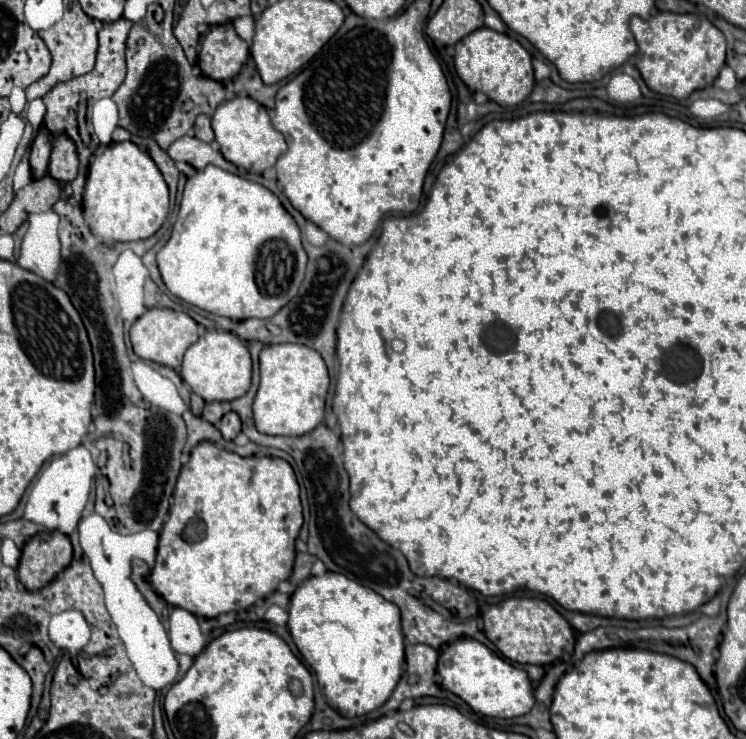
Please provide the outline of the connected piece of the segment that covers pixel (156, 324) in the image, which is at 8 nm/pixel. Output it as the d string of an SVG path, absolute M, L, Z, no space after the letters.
M149 308L129 330L133 352L141 360L151 360L163 366L171 366L173 370L179 370L183 352L199 338L197 336L197 322L187 316L185 312L175 312L169 308Z

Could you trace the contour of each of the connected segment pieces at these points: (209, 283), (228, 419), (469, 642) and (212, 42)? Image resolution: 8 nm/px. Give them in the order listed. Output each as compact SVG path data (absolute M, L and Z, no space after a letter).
M207 166L187 180L177 222L169 242L157 254L157 264L173 296L219 316L247 320L271 318L297 294L305 276L307 254L301 244L297 222L271 190L217 166Z
M229 412L223 416L223 420L219 422L219 432L223 434L223 438L227 442L231 442L239 432L241 432L241 420L235 412Z
M459 638L443 646L439 654L437 672L441 686L457 694L471 706L473 712L491 718L515 718L527 714L535 704L534 689L523 668L513 668L511 662L491 652L485 644L473 638Z
M221 24L203 36L199 68L207 78L223 82L239 74L247 56L249 46L237 36L233 24Z

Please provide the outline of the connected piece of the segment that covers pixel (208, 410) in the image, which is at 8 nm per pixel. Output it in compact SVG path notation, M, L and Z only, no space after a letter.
M213 402L213 404L205 404L201 418L207 420L207 422L211 422L211 424L217 424L217 422L221 420L221 416L223 416L221 404L219 404L219 402Z

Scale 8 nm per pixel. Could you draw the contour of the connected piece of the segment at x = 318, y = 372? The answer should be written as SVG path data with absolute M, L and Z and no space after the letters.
M273 344L259 354L261 384L253 402L255 426L269 436L303 436L323 422L329 374L323 358L303 344Z

